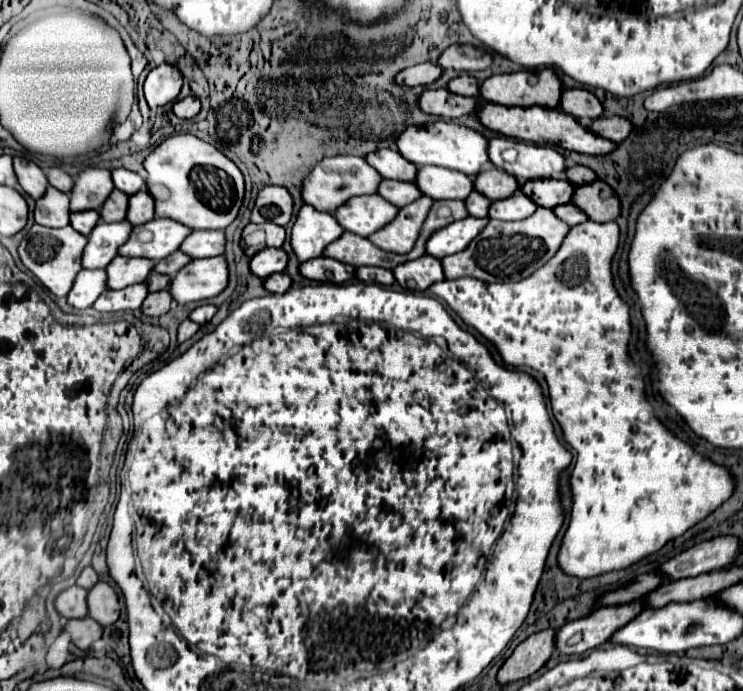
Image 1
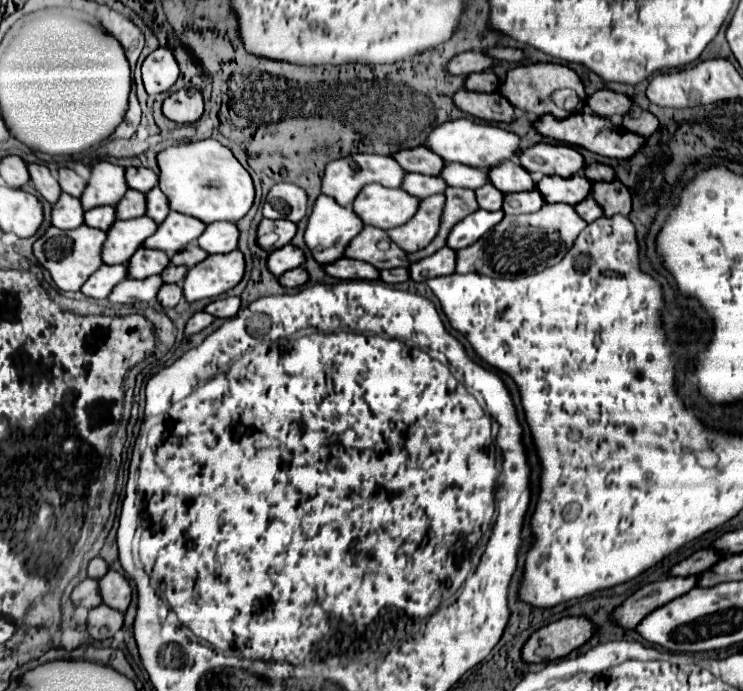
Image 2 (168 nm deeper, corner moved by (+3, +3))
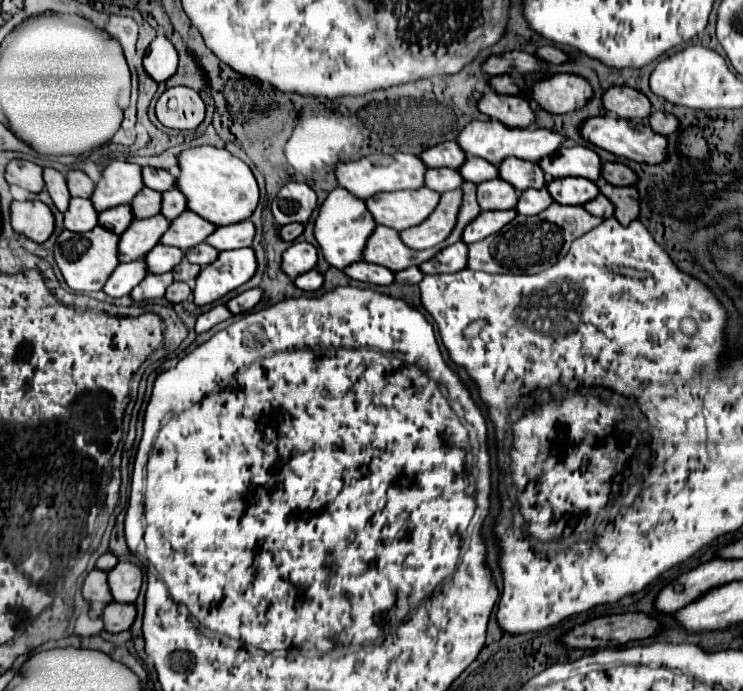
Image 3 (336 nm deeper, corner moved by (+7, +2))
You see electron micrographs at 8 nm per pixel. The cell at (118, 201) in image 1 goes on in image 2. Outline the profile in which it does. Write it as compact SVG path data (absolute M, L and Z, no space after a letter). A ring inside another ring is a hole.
M128 190L126 196L120 200L120 204L116 206L118 218L126 220L126 218L138 218L146 214L146 200L144 200L144 192L136 192L136 190Z

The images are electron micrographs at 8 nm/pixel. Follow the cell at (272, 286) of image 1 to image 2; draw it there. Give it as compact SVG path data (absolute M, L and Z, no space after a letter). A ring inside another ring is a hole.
M304 268L288 270L288 272L282 274L278 280L280 280L280 284L282 284L284 288L298 288L298 286L302 286L302 284L308 282L308 272L306 272Z

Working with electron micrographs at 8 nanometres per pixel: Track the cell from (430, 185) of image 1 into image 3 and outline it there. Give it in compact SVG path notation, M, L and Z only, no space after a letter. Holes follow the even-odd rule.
M466 157L464 165L458 169L458 173L462 175L464 181L470 181L474 185L482 183L482 181L490 181L498 177L498 167L490 165L488 161L480 159L480 157Z

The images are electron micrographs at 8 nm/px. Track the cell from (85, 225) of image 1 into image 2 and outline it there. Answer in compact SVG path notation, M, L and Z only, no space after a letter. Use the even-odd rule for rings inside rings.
M102 206L102 208L92 208L84 214L86 224L92 228L106 230L116 222L116 210L112 206Z

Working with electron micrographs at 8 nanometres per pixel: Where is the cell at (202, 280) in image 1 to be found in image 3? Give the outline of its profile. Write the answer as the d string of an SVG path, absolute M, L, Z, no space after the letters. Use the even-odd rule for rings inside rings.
M250 247L222 251L218 259L204 265L196 277L196 287L192 291L196 305L208 305L226 293L244 285L256 271L256 257Z

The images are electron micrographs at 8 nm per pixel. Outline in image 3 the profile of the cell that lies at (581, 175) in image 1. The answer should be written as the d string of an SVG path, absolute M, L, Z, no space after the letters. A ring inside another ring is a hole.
M604 163L602 165L602 179L610 185L634 185L636 175L622 163Z

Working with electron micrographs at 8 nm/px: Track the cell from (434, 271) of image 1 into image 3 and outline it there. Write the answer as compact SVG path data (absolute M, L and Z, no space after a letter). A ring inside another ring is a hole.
M454 243L446 249L442 249L436 257L432 257L430 261L424 261L420 265L420 271L424 275L432 275L432 273L456 273L460 269L466 267L466 245Z

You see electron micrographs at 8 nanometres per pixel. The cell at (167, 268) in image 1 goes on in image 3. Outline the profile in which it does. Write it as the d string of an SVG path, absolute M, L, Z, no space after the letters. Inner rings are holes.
M200 243L200 245L196 245L196 247L192 247L184 253L184 259L190 261L190 263L196 263L196 265L208 265L216 257L218 257L218 251L212 249L210 245L206 245L206 243Z

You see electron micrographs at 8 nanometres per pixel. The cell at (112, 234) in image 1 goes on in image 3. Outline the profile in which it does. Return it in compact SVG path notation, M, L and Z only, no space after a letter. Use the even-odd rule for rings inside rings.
M148 217L148 219L134 219L130 227L120 235L118 241L118 261L128 263L142 259L148 249L152 249L162 233L168 229L170 221L166 217Z

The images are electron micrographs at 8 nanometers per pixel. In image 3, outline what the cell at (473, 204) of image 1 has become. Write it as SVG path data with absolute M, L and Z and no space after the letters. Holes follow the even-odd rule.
M492 179L478 185L478 205L484 211L496 211L496 209L514 209L518 191L512 189L506 181Z

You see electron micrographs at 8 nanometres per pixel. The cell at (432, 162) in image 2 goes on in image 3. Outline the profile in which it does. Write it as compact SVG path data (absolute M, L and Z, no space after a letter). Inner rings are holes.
M446 141L446 143L434 145L434 147L426 149L424 153L420 153L420 159L426 167L458 169L466 157L464 157L464 153L460 153L460 147L456 145L456 141Z

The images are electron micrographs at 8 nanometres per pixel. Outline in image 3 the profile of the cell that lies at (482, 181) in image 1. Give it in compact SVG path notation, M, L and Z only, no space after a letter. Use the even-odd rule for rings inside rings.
M508 157L500 163L498 171L500 171L500 179L510 183L518 191L542 189L546 185L542 169L530 161L520 161L516 157Z

